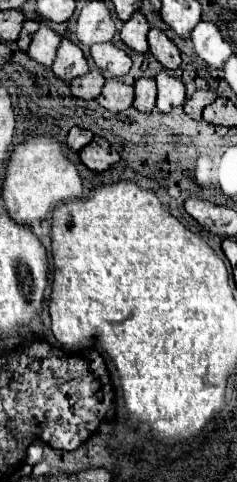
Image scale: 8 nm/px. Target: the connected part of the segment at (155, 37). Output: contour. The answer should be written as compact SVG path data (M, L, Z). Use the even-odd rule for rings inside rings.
M152 28L148 32L148 44L150 44L150 52L152 56L166 68L166 70L176 70L180 66L180 52L178 48L166 38L164 32L160 32L158 28Z

